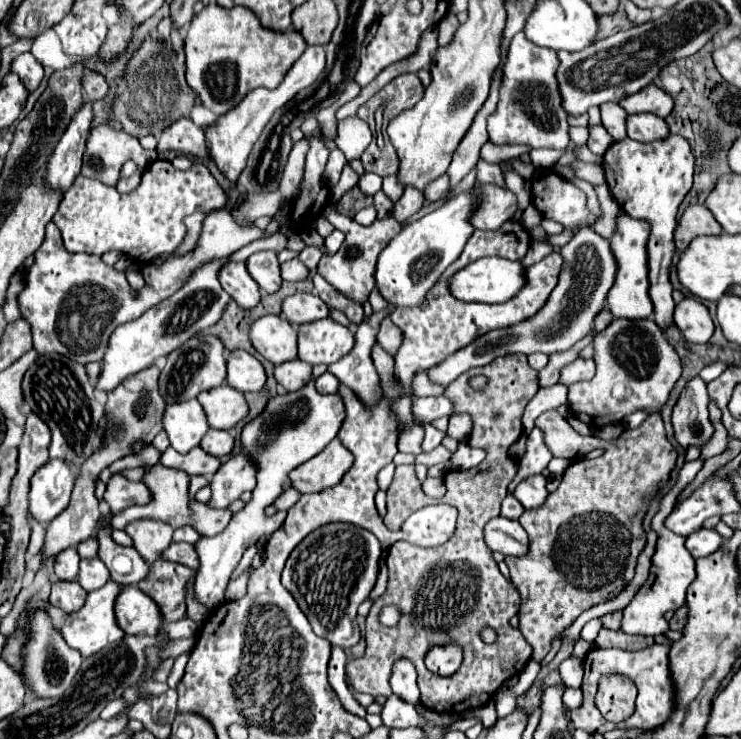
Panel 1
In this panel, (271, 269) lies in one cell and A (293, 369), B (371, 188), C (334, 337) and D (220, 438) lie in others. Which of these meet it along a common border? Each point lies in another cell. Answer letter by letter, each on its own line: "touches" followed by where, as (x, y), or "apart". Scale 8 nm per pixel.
A: apart
B: apart
C: apart
D: apart

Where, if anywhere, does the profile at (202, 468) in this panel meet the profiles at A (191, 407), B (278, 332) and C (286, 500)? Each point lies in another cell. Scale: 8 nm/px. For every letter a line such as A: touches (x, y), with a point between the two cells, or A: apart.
A: touches (181, 452)
B: apart
C: apart

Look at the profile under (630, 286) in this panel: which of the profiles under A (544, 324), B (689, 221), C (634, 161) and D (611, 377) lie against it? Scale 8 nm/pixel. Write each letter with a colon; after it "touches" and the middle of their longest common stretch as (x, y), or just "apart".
A: touches (615, 274)
B: apart
C: touches (646, 257)
D: touches (632, 319)

